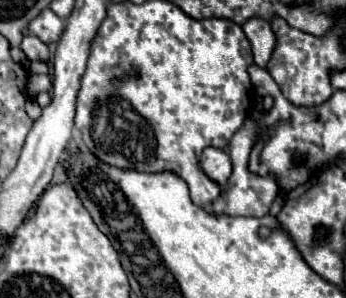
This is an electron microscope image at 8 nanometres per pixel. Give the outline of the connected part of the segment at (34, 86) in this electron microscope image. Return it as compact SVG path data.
M47 74L29 76L29 82L27 82L27 94L29 96L37 96L39 92L49 92L49 90L51 90L51 80Z

